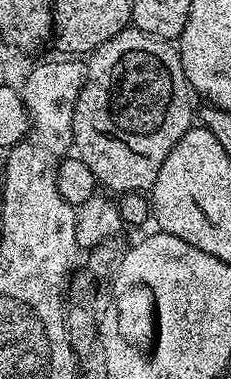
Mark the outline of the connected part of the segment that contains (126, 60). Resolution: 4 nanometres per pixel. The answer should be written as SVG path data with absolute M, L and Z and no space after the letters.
M129 27L118 35L114 35L114 39L106 39L106 43L102 43L96 49L93 49L87 58L86 64L85 83L78 95L73 113L72 143L75 152L80 160L86 163L86 167L90 167L90 171L94 171L94 179L97 183L103 188L105 185L109 189L105 189L109 194L124 193L120 195L136 195L139 194L136 193L139 189L144 189L144 191L151 190L153 183L158 179L158 171L162 171L162 163L166 163L166 155L170 155L170 151L176 146L178 139L182 139L182 135L186 135L186 131L193 128L194 125L194 109L192 113L192 100L194 100L194 97L190 92L190 86L180 62L177 46L171 40L163 37L151 37L141 29Z

